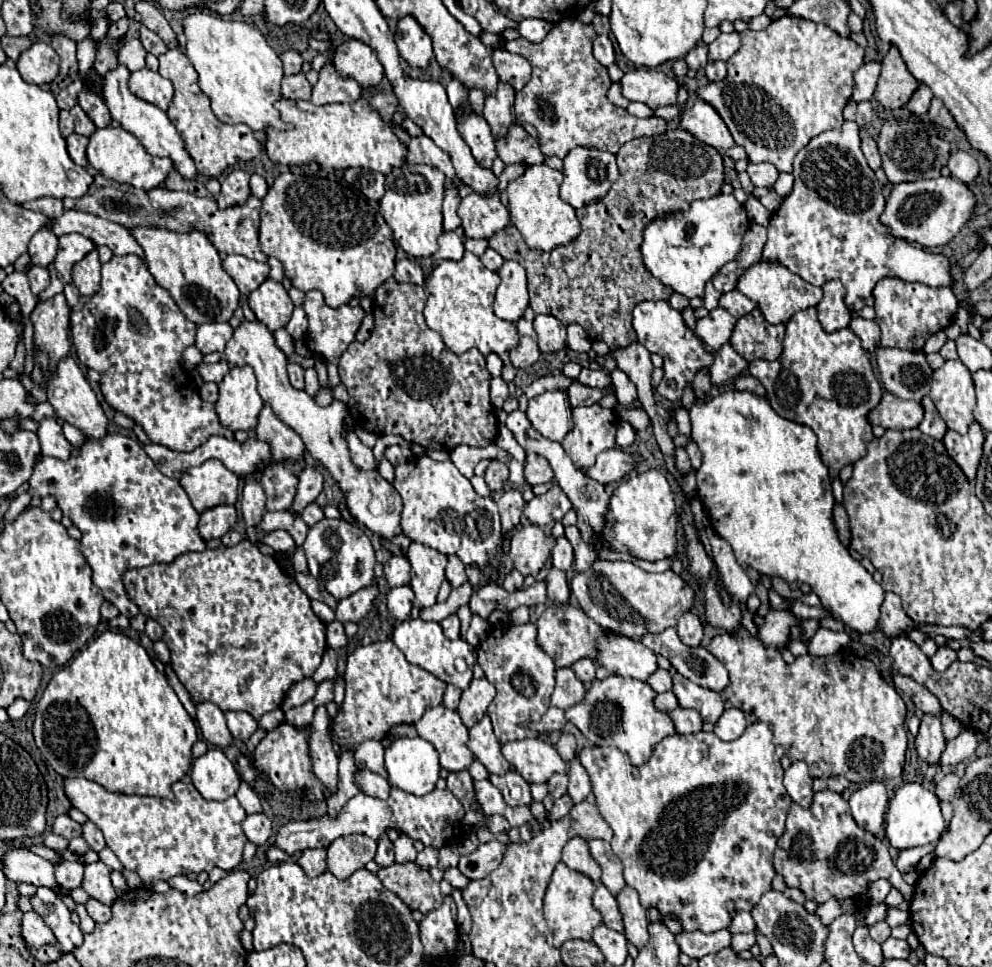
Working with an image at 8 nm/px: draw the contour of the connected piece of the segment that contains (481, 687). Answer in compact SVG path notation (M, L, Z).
M485 677L471 681L471 685L463 691L461 703L457 707L457 713L461 715L461 721L465 723L465 727L473 727L477 721L483 719L495 695L497 695L495 685L489 683Z

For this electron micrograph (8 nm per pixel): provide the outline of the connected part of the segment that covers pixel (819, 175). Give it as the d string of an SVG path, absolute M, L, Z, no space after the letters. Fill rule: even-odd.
M845 121L841 127L825 131L813 137L793 161L795 185L789 197L785 197L779 211L771 215L769 237L763 249L763 259L779 261L789 271L799 275L811 285L823 285L825 281L839 279L845 287L845 305L851 311L861 311L865 299L873 293L877 281L885 277L897 277L903 281L927 283L931 287L949 287L949 261L943 255L927 253L921 247L915 247L903 239L895 239L887 233L887 227L879 223L879 215L885 207L885 197L881 185L875 179L873 169L867 165L861 147L859 147L859 127L853 121Z

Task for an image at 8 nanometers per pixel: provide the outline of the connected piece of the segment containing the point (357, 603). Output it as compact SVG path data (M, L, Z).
M367 587L363 591L357 591L355 595L347 597L347 599L341 599L335 613L337 613L337 621L341 623L359 623L367 613L369 609L373 607L373 601L377 597L377 587Z

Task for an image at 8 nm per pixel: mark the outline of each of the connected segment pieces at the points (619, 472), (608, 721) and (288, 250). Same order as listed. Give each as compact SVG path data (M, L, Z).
M613 447L613 449L603 451L597 457L595 465L585 471L585 475L603 485L615 483L615 481L621 481L621 477L633 467L635 461L637 461L637 457L631 457L631 455L623 453L619 447Z
M611 675L603 681L593 679L587 685L583 701L567 709L565 717L585 735L585 739L591 745L617 747L619 751L631 757L633 765L641 767L651 759L655 747L665 737L677 735L677 729L669 713L663 713L655 707L653 703L655 697L657 697L657 691L653 691L647 683L631 679L631 677Z
M281 173L275 179L273 187L263 197L259 249L283 263L285 275L291 279L293 287L305 293L311 289L321 291L329 307L341 307L353 297L361 299L361 295L373 295L373 291L395 273L393 231L381 217L379 209L369 205L369 201L359 191L353 191L349 185L315 175L307 177Z

